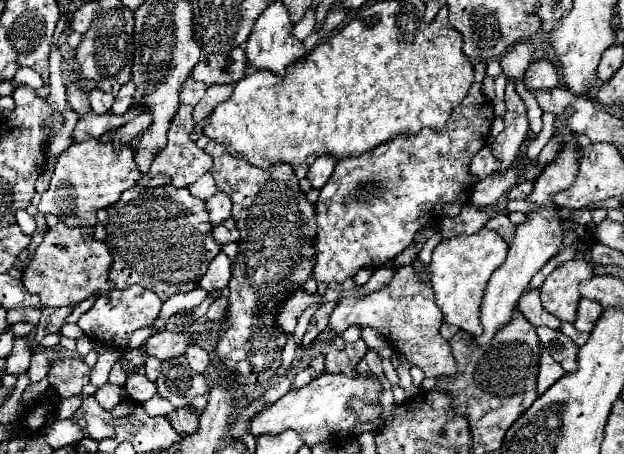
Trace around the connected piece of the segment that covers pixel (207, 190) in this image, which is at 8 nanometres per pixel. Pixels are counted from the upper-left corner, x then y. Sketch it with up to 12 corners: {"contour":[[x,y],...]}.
{"contour":[[210,172],[188,186],[204,202],[218,192]]}

